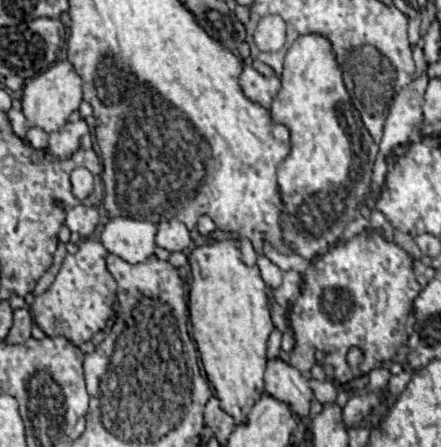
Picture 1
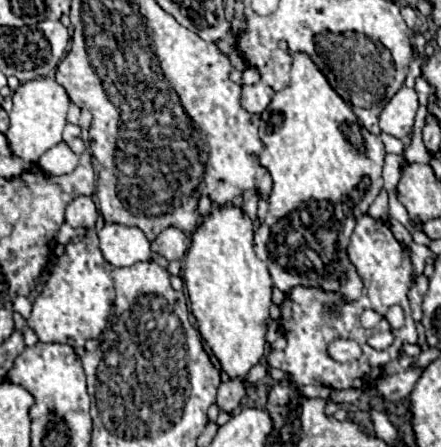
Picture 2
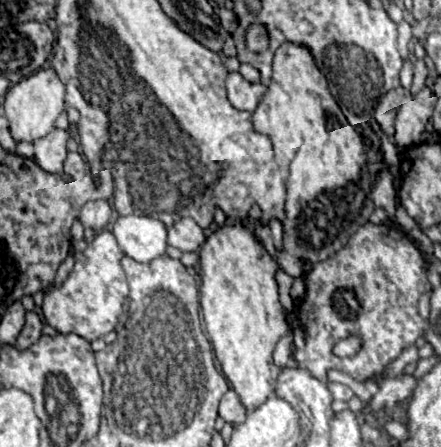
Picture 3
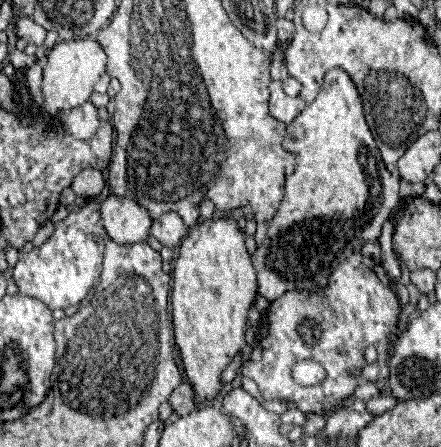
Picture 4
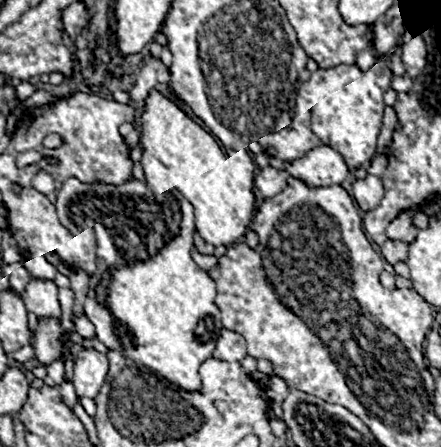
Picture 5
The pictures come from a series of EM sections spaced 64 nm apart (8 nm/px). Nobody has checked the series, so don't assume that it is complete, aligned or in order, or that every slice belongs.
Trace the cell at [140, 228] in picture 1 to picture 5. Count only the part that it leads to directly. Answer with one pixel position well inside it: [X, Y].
[321, 166]

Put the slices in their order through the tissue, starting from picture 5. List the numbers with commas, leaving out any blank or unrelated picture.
5, 2, 4, 3, 1

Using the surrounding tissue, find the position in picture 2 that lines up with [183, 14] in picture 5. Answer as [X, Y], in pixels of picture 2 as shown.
[189, 438]

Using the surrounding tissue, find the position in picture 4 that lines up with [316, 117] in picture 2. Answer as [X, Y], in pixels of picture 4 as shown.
[338, 142]

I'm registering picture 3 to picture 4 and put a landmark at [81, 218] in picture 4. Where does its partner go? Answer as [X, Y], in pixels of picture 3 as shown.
[96, 247]

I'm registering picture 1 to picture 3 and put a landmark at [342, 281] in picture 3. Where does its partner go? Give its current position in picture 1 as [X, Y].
[329, 284]

